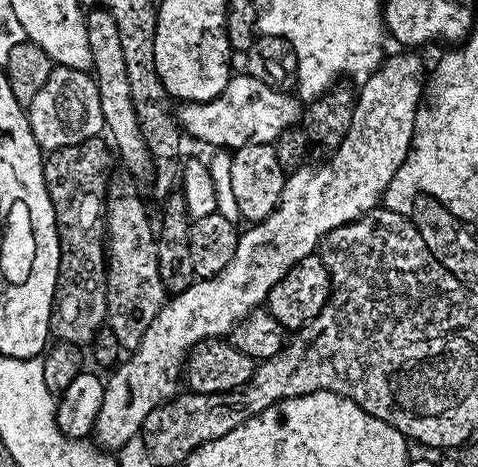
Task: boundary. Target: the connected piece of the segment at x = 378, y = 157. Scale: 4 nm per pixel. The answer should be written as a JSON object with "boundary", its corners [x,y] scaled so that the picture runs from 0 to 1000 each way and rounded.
{"boundary":[[[877,113],[843,116],[851,118],[812,116],[791,148],[749,188],[751,203],[747,195],[747,210],[734,233],[738,259],[730,268],[730,285],[722,285],[713,310],[690,325],[686,340],[692,343],[669,358],[644,353],[611,364],[600,375],[579,448],[571,448],[559,469],[523,480],[515,488],[519,495],[510,493],[502,501],[487,559],[479,559],[479,567],[471,567],[462,585],[435,597],[410,597],[395,610],[395,619],[360,630],[343,647],[328,679],[320,679],[312,704],[303,704],[295,739],[272,754],[274,769],[259,767],[230,797],[232,814],[226,809],[215,831],[215,865],[205,878],[195,925],[209,959],[234,966],[259,957],[270,942],[293,929],[303,893],[318,872],[331,872],[343,857],[366,852],[379,829],[374,809],[391,773],[391,756],[402,743],[410,743],[425,726],[481,719],[492,694],[502,692],[525,666],[548,660],[571,610],[579,610],[579,602],[588,602],[588,593],[596,593],[596,585],[605,585],[605,576],[613,576],[621,559],[653,544],[690,495],[734,478],[795,441],[803,405],[814,388],[822,388],[831,362],[839,362],[860,325],[872,240],[889,203],[883,122]]]}

